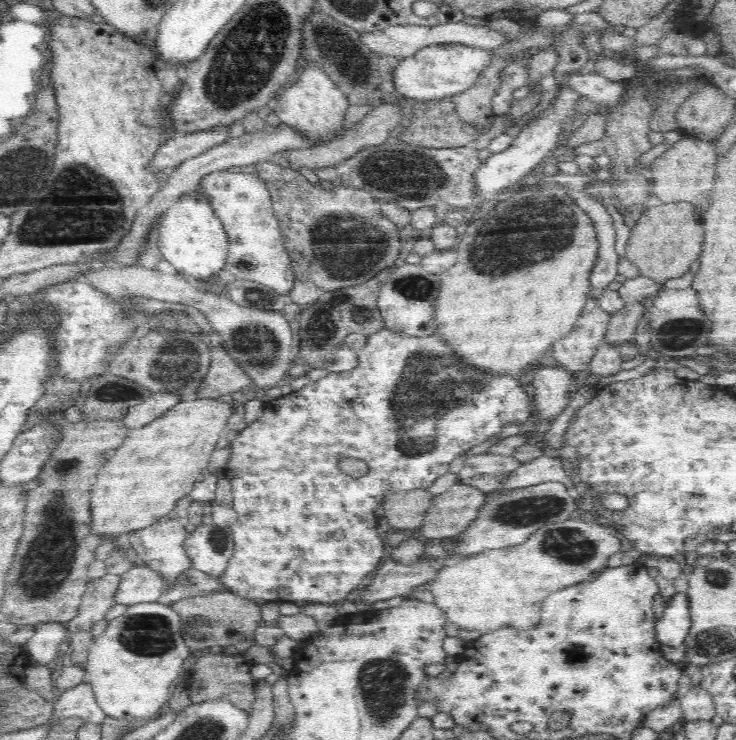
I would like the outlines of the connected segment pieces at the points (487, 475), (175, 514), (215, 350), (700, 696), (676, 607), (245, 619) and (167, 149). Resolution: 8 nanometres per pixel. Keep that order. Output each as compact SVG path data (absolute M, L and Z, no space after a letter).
M479 454L466 457L462 469L457 473L458 482L467 484L489 493L499 487L500 483L508 480L509 474L514 472L522 463L518 462L513 456L502 456L498 454Z
M186 494L168 514L161 516L154 524L151 524L152 526L126 534L128 540L125 542L136 551L142 559L142 564L159 572L166 585L174 584L188 568L192 567L192 561L186 554L183 544L188 535L185 528L189 523L188 509L193 502L193 498Z
M222 345L211 347L211 362L208 375L194 398L217 399L222 394L231 394L248 388L253 381L244 369L232 359L228 349Z
M687 686L683 689L685 693L680 698L684 721L710 721L716 716L715 704L712 695L701 686L692 688Z
M676 593L666 603L663 616L655 624L657 642L672 648L683 647L691 628L687 593Z
M214 591L205 595L194 595L171 604L181 618L182 638L189 652L214 646L239 646L242 641L254 639L254 632L263 624L260 605L242 598L232 591Z
M216 127L186 135L173 135L168 142L160 145L154 158L150 160L148 169L152 169L156 174L162 172L166 175L182 161L194 158L218 144L225 143L229 138L228 127Z

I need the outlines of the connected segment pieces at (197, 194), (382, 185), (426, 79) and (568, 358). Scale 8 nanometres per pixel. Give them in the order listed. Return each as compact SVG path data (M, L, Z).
M198 187L194 192L182 194L162 215L158 228L160 253L184 278L190 276L194 280L208 280L226 267L229 243L224 225L211 209L211 204L207 194Z
M382 142L378 146L368 146L348 158L328 168L315 170L321 180L331 181L333 185L364 189L382 202L395 202L409 210L415 211L422 207L435 206L438 202L448 202L452 206L468 206L476 198L476 181L474 172L480 168L478 150L471 146L452 148L430 148L422 145L411 145L407 142L390 144Z
M460 43L425 47L415 56L400 60L392 70L392 82L396 85L399 96L414 98L416 101L450 98L472 88L494 53L488 49L478 49Z
M589 298L576 326L568 332L568 336L560 338L555 342L556 346L552 346L552 356L570 373L585 376L592 356L603 344L610 317L608 312L600 309L596 299Z

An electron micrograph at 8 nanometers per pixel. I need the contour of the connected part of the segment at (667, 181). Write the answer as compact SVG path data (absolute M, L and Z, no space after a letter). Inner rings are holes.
M687 135L676 141L646 168L651 179L650 192L661 200L686 200L694 205L696 212L704 212L702 208L710 204L710 196L716 182L718 154L714 147L713 143Z

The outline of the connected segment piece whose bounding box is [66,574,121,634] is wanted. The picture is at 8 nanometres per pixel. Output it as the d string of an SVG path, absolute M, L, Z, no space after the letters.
M106 574L99 579L91 579L85 590L77 615L66 622L67 632L90 632L92 626L114 606L114 595L118 590L121 576Z

